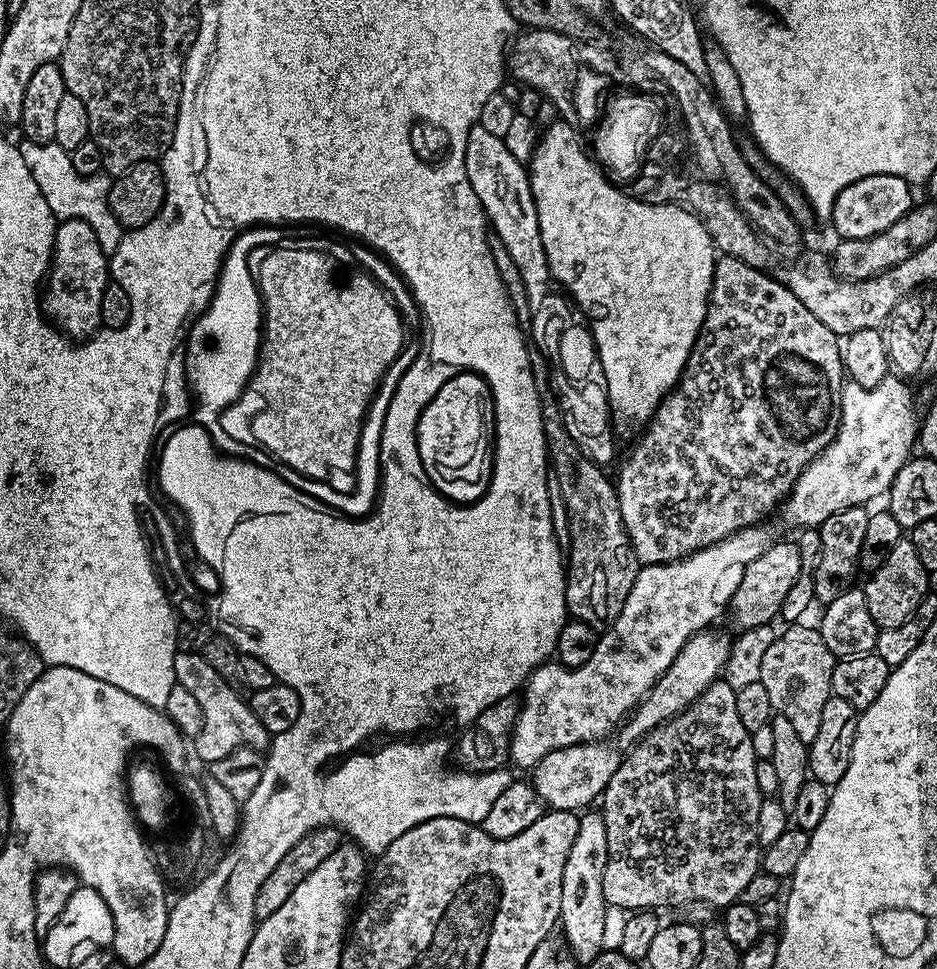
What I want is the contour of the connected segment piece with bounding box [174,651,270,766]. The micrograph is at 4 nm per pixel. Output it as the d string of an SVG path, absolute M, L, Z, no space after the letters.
M177 651L174 658L174 674L176 682L182 685L202 706L204 721L202 722L202 734L194 738L196 744L196 756L205 760L205 765L211 766L218 762L218 758L226 758L226 754L234 754L239 748L267 749L270 744L270 734L262 722L254 714L251 703L240 697L241 693L230 687L226 678L206 662L206 658L199 652Z

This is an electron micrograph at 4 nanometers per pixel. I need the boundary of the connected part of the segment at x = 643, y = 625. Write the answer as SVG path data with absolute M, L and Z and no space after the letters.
M764 526L743 528L722 542L714 542L702 550L681 560L669 564L645 564L636 575L634 586L630 586L630 594L626 598L626 606L622 606L622 614L597 639L596 649L586 666L565 668L559 662L545 662L535 668L523 685L520 713L512 728L510 742L510 760L520 768L531 770L546 754L559 748L600 742L612 727L615 729L635 709L636 705L648 695L650 689L666 674L666 670L678 658L682 646L695 633L707 629L712 620L720 612L716 604L704 604L704 580L716 580L719 576L728 576L732 571L742 570L754 558L758 558L774 543L774 536Z

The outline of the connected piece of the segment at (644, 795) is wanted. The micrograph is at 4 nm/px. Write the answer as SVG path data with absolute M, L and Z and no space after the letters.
M726 680L714 681L689 708L640 737L631 745L632 753L627 753L618 770L614 770L602 797L608 847L602 890L609 906L661 910L667 904L706 902L713 909L723 910L739 901L750 878L761 871L758 806L762 793L756 773L757 758L752 734L738 719L736 688Z

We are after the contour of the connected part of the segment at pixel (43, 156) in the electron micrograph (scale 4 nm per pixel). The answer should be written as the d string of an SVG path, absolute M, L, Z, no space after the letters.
M21 139L17 145L17 155L25 159L30 174L42 192L47 211L59 221L82 220L94 230L102 250L109 256L118 248L124 229L109 208L108 196L112 188L111 177L107 173L79 176L71 165L71 153L62 150L55 141L40 144Z

